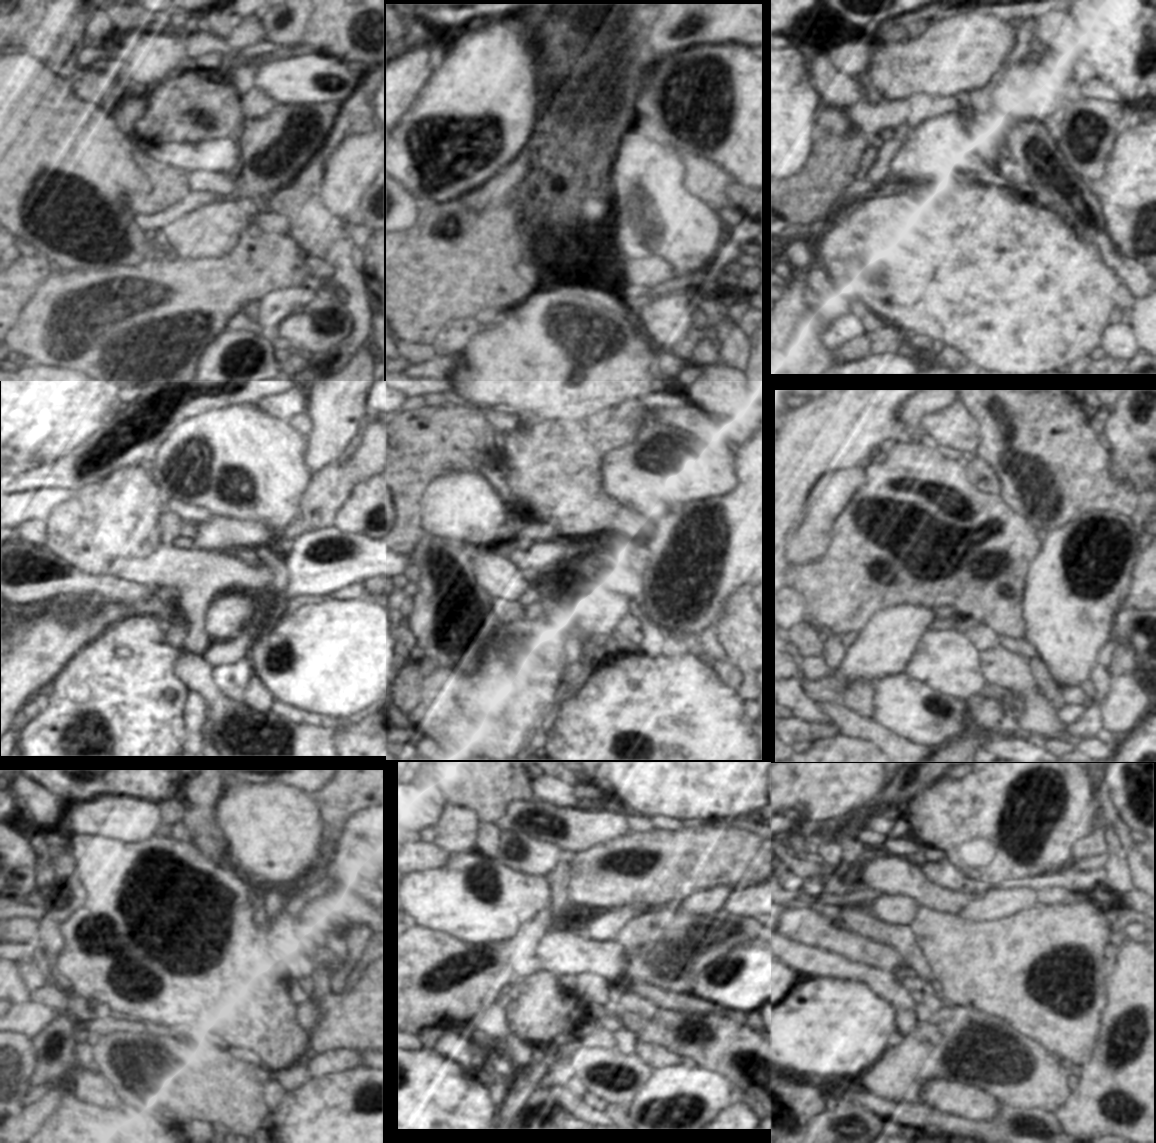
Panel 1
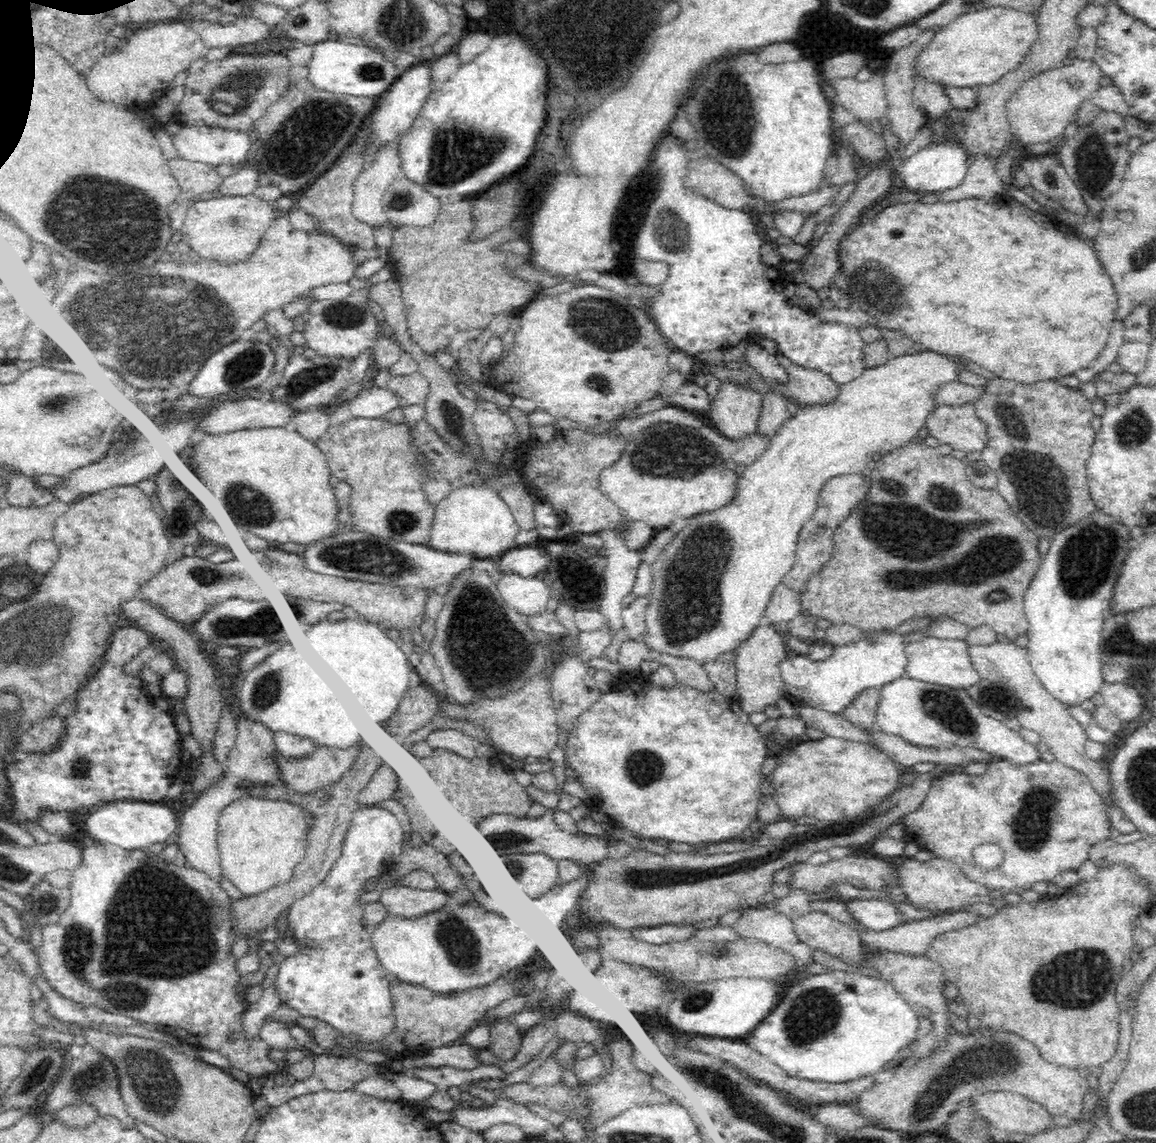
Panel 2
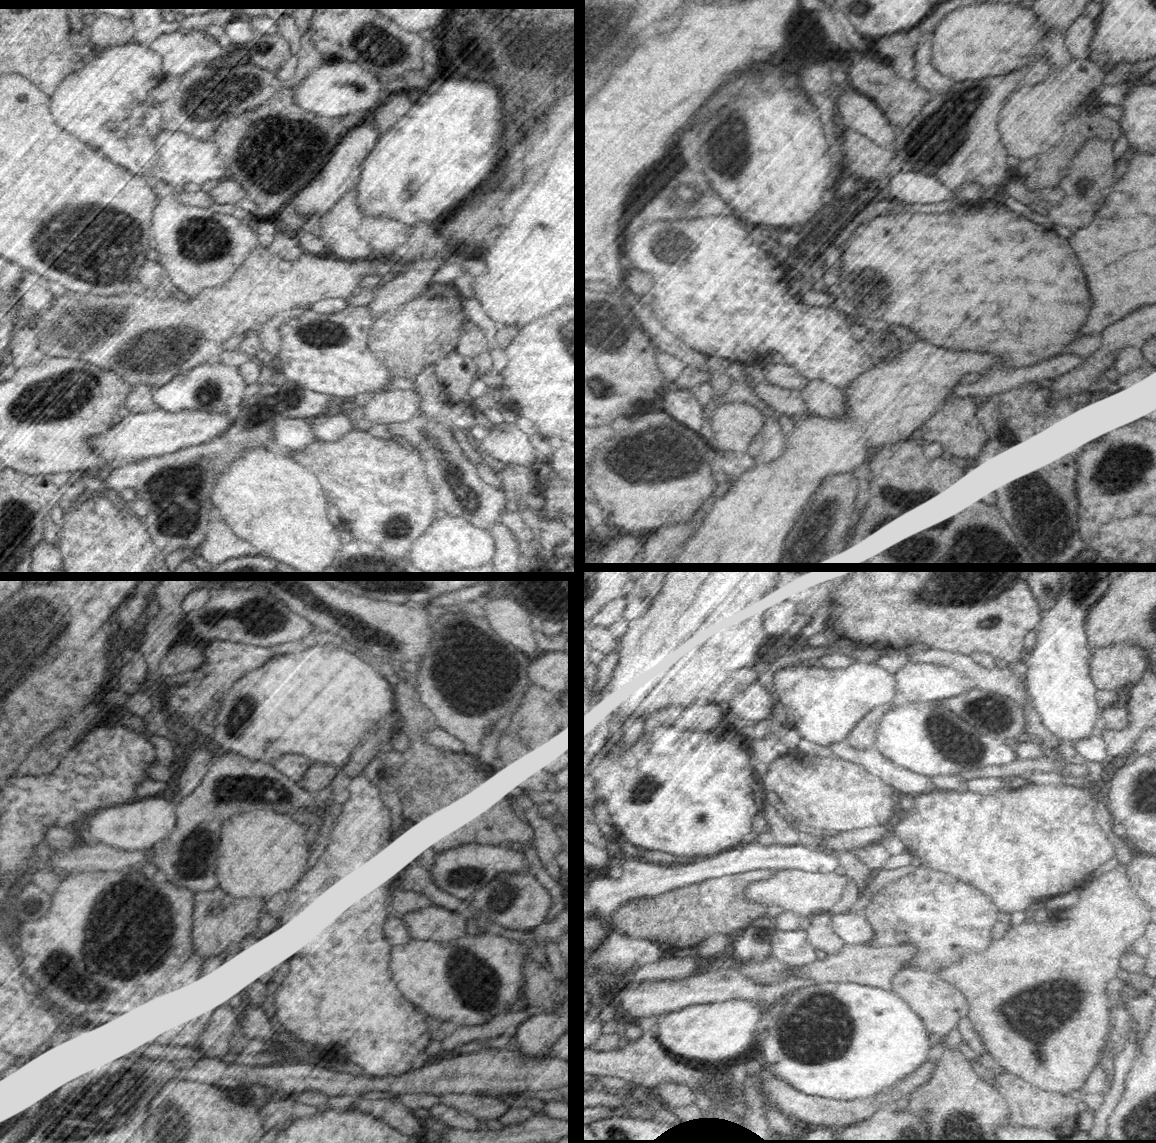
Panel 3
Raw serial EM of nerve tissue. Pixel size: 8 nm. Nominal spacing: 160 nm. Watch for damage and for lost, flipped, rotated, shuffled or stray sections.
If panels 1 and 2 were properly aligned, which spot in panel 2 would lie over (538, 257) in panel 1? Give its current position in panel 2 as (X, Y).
(561, 241)

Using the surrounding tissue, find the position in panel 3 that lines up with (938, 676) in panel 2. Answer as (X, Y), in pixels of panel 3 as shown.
(937, 684)

